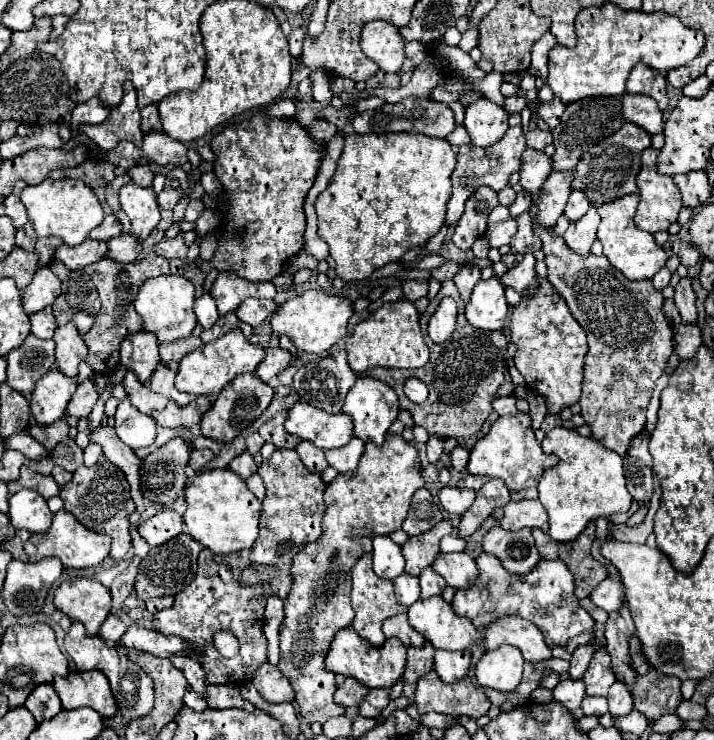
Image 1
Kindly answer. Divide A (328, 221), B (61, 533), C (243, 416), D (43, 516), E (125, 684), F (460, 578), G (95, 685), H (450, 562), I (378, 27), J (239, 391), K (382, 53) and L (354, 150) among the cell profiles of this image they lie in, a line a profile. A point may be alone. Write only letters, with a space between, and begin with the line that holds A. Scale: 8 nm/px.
A L
B
C J
D
E
F H
G
I K

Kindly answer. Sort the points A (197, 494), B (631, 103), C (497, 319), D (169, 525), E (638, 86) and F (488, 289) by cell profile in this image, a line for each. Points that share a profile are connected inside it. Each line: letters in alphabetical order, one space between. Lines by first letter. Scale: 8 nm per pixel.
A
B
C F
D
E

